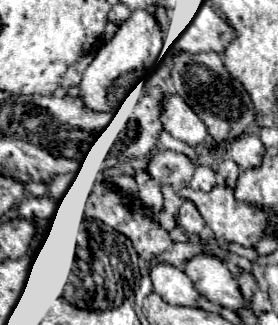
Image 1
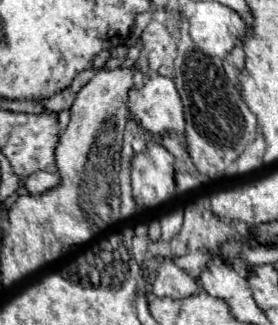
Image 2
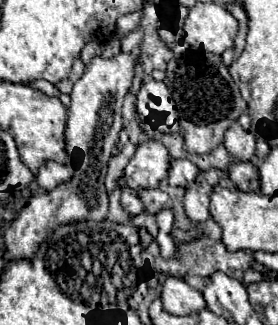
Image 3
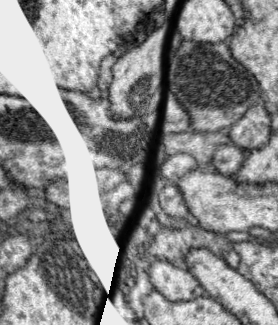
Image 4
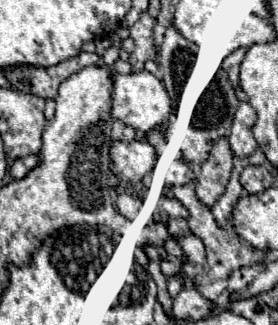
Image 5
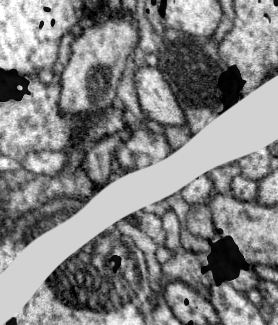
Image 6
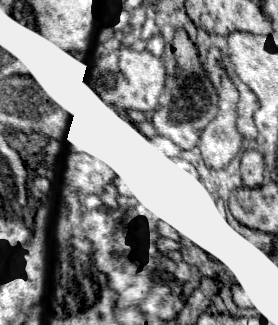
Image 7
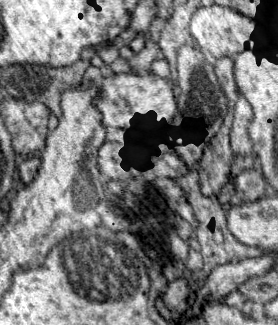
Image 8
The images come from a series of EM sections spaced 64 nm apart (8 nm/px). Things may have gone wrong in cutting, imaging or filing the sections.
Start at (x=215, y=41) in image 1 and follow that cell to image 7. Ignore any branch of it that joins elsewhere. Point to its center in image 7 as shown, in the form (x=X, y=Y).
(x=223, y=6)

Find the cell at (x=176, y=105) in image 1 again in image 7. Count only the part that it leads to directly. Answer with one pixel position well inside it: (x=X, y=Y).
(x=125, y=80)

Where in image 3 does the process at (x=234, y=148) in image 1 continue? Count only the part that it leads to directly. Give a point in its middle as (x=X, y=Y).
(x=241, y=141)

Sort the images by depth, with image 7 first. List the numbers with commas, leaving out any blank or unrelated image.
7, 8, 5, 2, 3, 6, 4, 1

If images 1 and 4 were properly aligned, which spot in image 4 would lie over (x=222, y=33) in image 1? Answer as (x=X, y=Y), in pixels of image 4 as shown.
(x=226, y=21)

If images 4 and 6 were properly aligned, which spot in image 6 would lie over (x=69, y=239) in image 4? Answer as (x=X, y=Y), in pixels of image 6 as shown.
(x=54, y=211)

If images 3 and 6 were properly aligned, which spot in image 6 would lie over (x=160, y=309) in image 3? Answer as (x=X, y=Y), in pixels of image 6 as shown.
(x=168, y=315)

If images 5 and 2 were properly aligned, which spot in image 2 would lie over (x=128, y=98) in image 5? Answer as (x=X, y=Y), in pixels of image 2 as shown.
(x=139, y=98)

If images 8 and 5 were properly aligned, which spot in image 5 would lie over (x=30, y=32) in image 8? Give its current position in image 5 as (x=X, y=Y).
(x=20, y=23)

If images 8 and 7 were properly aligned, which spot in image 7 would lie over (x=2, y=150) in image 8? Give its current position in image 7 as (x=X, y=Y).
(x=12, y=169)

